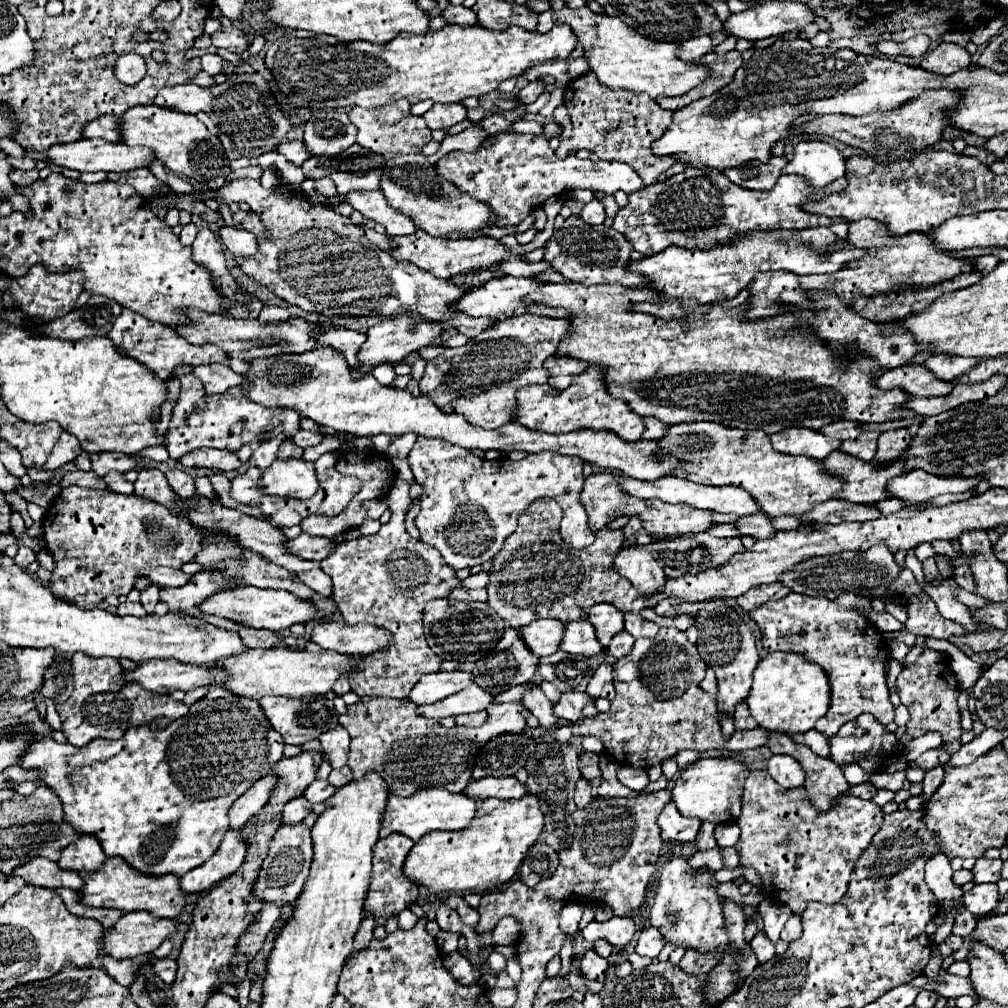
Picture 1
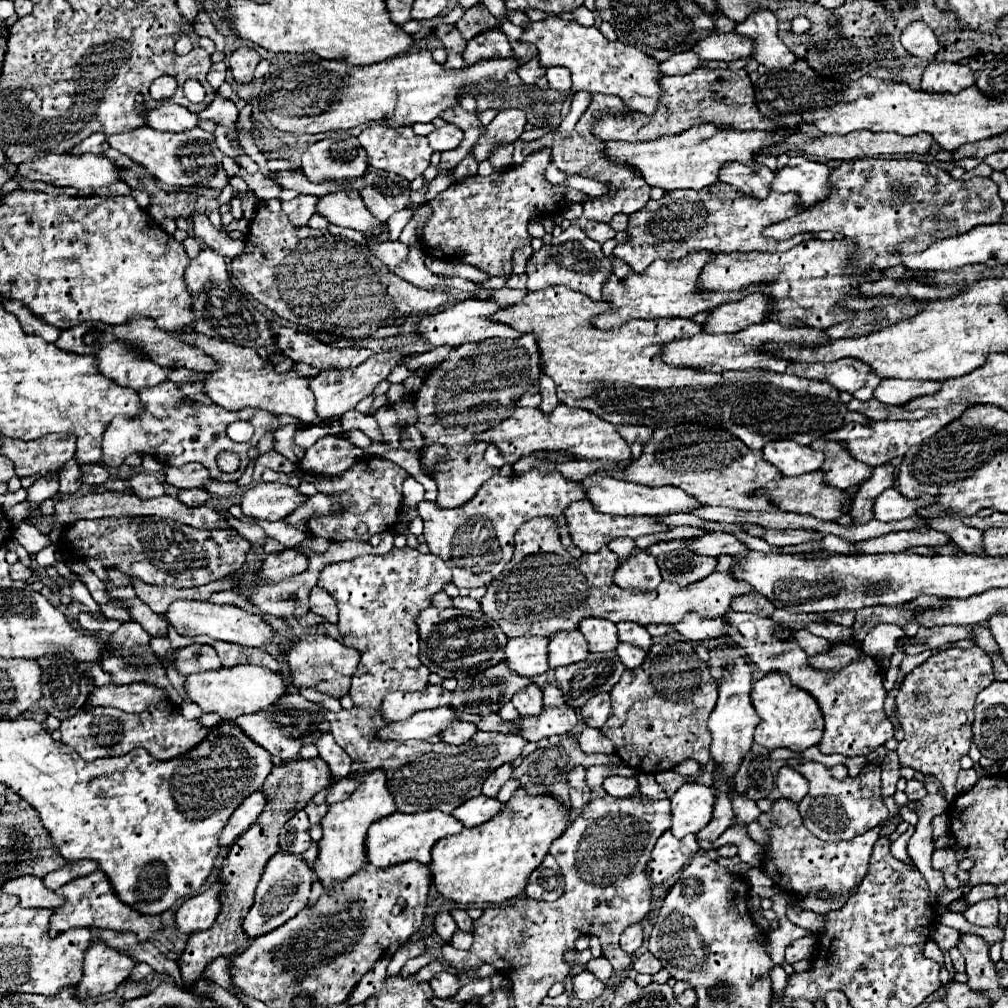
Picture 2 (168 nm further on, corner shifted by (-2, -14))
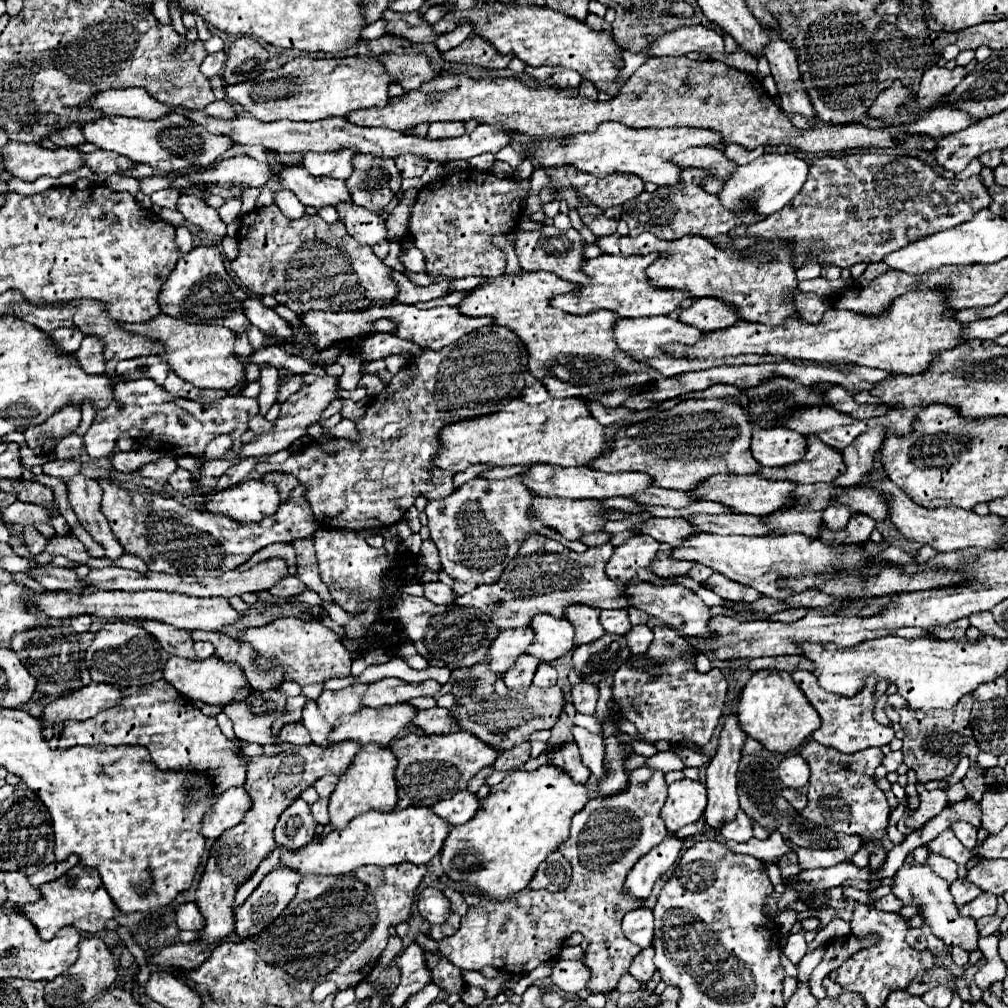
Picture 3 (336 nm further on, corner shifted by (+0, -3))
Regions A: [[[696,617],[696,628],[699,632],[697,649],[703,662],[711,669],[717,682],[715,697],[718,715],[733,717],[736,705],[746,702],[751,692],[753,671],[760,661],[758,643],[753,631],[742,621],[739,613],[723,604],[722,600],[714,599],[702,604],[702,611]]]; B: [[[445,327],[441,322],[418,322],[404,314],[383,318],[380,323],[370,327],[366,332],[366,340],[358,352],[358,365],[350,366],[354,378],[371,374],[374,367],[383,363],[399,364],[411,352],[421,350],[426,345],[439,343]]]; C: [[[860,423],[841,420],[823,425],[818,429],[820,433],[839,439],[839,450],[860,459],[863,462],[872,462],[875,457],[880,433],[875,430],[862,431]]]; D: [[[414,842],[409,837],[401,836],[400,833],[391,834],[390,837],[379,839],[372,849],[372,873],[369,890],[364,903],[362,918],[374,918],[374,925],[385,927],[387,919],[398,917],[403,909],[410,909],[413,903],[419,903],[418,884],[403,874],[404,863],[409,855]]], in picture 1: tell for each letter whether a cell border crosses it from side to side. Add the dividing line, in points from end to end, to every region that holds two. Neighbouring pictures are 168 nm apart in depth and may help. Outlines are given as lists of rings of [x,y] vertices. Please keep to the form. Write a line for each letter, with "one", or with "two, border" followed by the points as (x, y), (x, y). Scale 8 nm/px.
A: one
B: one
C: one
D: one

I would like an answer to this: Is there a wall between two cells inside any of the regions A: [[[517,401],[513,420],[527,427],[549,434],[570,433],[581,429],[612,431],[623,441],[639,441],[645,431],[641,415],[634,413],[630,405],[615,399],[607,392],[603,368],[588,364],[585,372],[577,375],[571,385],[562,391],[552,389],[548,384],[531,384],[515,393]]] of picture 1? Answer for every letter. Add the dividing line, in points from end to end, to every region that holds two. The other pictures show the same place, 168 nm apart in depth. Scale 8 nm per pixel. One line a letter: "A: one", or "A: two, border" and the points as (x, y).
A: one

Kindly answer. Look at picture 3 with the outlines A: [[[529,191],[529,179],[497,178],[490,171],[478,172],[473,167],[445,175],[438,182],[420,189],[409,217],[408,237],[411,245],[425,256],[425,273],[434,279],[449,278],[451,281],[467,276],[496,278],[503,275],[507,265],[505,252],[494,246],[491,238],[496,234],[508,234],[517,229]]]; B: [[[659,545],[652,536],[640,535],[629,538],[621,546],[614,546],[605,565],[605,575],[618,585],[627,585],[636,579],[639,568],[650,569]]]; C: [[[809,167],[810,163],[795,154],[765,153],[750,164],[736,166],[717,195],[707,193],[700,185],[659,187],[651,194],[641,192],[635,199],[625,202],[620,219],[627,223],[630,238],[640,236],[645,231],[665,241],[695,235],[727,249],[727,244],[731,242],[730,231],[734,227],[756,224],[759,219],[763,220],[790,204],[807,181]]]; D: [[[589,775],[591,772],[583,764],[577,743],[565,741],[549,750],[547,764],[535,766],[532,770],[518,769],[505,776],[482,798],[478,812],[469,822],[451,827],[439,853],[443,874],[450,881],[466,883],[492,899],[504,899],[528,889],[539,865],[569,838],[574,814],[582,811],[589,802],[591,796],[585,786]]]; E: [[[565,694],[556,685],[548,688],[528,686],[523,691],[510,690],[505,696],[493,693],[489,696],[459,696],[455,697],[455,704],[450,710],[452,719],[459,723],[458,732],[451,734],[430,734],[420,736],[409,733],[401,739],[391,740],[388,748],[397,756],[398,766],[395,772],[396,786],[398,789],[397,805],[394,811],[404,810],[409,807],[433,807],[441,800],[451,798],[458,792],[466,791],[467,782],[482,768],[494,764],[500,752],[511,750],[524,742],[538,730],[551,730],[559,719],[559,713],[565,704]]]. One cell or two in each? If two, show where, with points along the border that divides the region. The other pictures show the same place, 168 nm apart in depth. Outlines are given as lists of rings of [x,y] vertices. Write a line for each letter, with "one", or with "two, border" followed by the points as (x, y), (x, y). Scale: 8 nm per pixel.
A: one
B: one
C: two, border (716, 195), (718, 201), (730, 211), (741, 214), (753, 210), (764, 216)
D: two, border (548, 763), (553, 763), (563, 769), (574, 781), (584, 784)
E: two, border (460, 731), (468, 731), (487, 746), (495, 747), (500, 751)

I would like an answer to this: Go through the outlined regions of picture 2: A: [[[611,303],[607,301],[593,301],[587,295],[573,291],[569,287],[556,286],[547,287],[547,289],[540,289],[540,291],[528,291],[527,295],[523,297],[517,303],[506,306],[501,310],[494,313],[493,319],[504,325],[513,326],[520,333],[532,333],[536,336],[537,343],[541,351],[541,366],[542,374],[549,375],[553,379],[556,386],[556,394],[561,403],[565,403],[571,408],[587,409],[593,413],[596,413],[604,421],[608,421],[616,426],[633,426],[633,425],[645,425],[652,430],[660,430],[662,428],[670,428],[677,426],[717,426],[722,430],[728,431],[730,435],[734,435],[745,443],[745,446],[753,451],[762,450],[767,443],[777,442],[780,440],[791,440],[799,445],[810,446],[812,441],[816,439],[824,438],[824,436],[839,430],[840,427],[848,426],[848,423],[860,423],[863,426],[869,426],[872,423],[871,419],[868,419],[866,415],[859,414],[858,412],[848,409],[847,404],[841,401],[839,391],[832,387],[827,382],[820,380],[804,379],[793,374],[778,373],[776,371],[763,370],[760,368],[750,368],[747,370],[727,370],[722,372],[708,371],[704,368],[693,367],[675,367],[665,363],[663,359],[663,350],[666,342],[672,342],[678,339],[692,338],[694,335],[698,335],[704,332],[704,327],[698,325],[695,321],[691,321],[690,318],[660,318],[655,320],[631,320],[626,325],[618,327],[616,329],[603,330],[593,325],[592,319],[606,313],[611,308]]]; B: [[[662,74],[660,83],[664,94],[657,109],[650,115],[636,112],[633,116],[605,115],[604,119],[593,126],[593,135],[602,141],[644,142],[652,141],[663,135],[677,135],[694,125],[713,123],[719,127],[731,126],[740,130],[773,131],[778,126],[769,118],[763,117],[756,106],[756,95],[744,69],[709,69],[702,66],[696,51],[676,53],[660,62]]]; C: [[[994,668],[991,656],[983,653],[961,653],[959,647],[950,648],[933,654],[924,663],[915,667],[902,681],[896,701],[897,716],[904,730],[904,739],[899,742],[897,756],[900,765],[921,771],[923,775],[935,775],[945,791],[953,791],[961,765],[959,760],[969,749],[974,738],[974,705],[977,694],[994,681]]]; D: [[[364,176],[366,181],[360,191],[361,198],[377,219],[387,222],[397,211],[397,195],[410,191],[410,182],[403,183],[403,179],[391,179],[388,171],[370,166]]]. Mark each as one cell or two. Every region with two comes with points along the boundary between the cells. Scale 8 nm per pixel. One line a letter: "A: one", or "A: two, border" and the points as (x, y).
A: one
B: two, border (701, 66), (684, 74), (667, 75), (665, 73), (662, 75)
C: one
D: one

